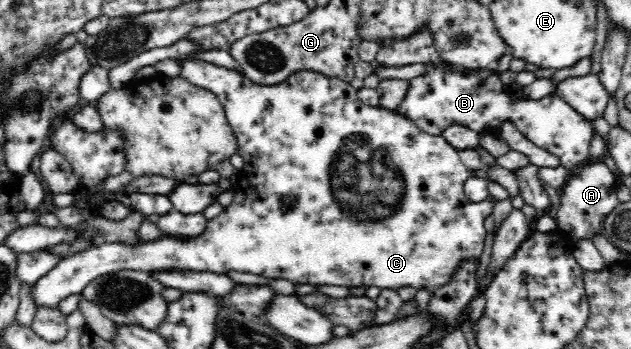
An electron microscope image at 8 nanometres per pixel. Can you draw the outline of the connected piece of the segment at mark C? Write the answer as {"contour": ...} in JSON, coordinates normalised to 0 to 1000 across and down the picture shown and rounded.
{"contour":[[[320,172],[285,175],[288,195],[287,223],[298,229],[314,249],[328,255],[342,269],[349,287],[361,355],[374,390],[374,444],[385,453],[387,470],[379,499],[384,504],[380,530],[372,530],[372,553],[365,587],[355,596],[339,628],[330,630],[323,668],[311,679],[271,679],[260,673],[242,688],[219,691],[219,696],[197,696],[195,691],[157,693],[133,719],[124,719],[114,731],[105,734],[95,745],[95,754],[73,785],[73,794],[57,805],[54,822],[54,860],[60,883],[79,880],[90,883],[98,857],[119,840],[128,840],[146,805],[155,794],[165,794],[168,785],[190,782],[190,777],[225,777],[242,785],[244,777],[323,777],[342,785],[361,785],[365,777],[380,782],[398,782],[417,788],[428,802],[453,799],[464,814],[491,814],[506,819],[545,819],[553,825],[567,825],[569,819],[596,819],[609,828],[631,831],[650,819],[659,831],[677,831],[681,842],[694,834],[704,817],[716,811],[716,794],[726,777],[726,762],[742,745],[759,748],[764,716],[767,713],[767,688],[770,685],[770,653],[767,633],[775,616],[780,616],[783,590],[789,570],[773,553],[773,564],[761,582],[745,576],[745,567],[735,553],[735,524],[743,507],[759,507],[773,524],[772,487],[767,479],[759,487],[742,484],[735,464],[727,453],[727,438],[719,418],[713,415],[702,390],[686,390],[666,372],[653,344],[643,332],[629,327],[626,318],[609,312],[605,307],[590,307],[574,295],[566,275],[566,255],[555,244],[555,235],[542,232],[532,221],[518,221],[510,209],[498,203],[475,203],[460,215],[447,238],[434,244],[409,244],[399,229],[387,221],[374,201],[365,201],[347,192]]]}

